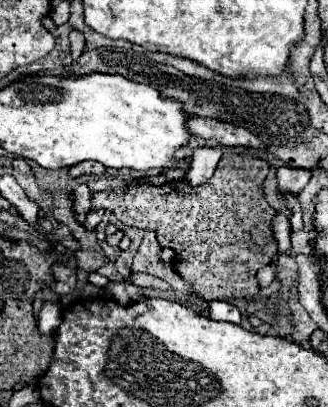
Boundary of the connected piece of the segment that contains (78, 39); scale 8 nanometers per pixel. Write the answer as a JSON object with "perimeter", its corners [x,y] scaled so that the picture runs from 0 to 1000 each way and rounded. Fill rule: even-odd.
{"perimeter":[[[226,71],[213,81],[213,111],[220,111],[220,135],[226,140],[244,140],[250,120],[256,120],[256,81],[238,76],[238,71]]]}

